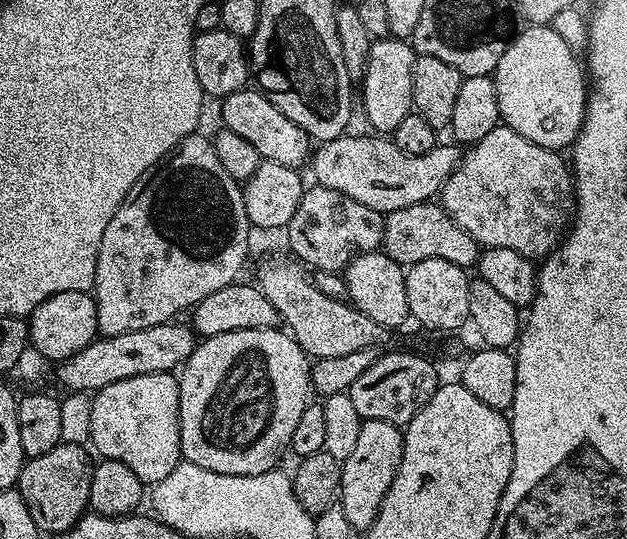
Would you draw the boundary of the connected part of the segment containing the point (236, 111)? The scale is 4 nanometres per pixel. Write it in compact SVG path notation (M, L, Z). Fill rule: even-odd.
M245 88L234 92L229 98L223 99L220 114L224 117L223 129L238 132L245 140L250 140L254 148L258 148L261 159L274 164L286 164L297 168L303 167L310 158L310 139L308 133L298 124L294 124L264 94L256 88Z

